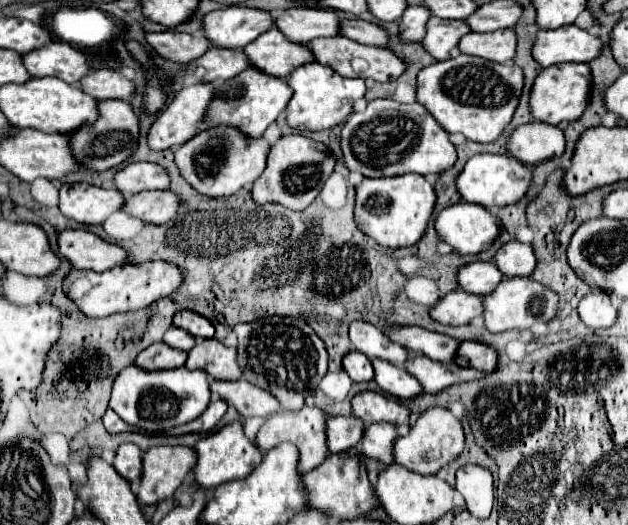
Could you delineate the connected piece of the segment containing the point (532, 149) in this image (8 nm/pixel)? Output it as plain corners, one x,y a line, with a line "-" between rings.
535,120
525,126
519,126
511,134
507,148
517,160
537,166
539,162
563,156
565,134
559,126

